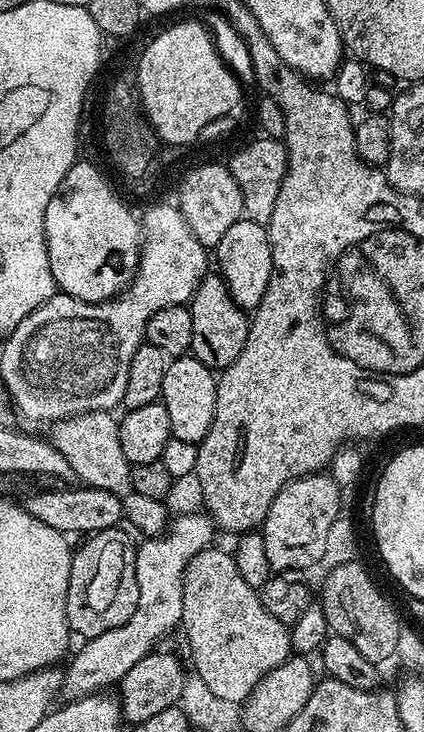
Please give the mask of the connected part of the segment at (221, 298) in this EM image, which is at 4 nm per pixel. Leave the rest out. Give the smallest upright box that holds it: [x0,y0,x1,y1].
[190,274,249,370]

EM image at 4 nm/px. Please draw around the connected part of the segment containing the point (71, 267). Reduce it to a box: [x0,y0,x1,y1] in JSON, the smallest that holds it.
[44,162,140,302]

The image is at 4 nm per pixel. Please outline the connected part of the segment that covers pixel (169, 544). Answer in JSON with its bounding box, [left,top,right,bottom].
[62,512,214,701]

